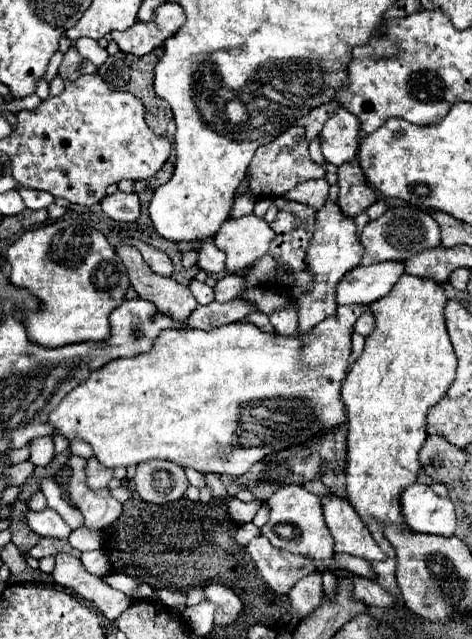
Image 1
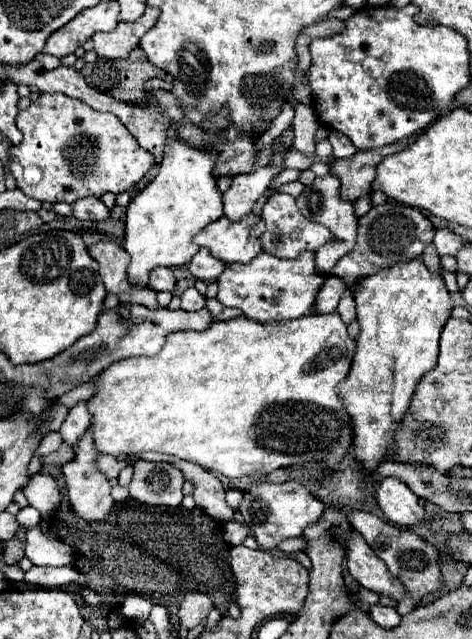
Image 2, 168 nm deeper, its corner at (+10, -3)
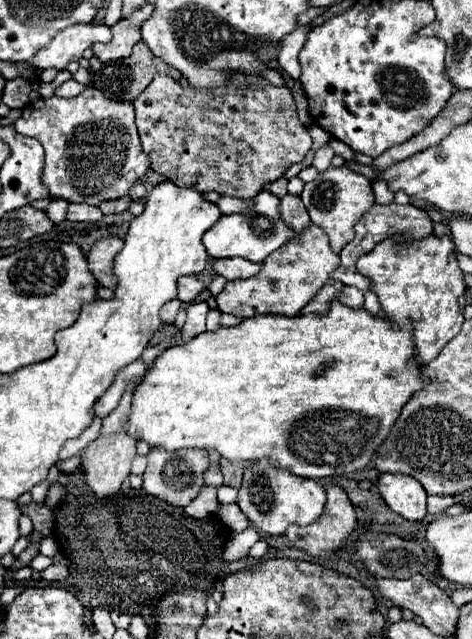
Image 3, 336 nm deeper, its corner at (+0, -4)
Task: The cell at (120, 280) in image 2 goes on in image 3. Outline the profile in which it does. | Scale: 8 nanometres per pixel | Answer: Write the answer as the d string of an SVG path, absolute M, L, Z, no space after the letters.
M108 236L108 238L100 238L92 244L86 260L88 260L88 270L94 274L94 278L114 290L116 286L116 276L112 274L112 262L114 262L114 256L122 250L124 242L116 236Z

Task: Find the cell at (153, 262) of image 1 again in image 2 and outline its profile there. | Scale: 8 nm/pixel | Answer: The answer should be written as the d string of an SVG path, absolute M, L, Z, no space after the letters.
M156 267L156 269L152 269L152 273L150 273L148 285L150 285L152 289L156 289L156 291L174 291L174 287L176 287L176 277L174 277L172 269L168 269L168 267Z

